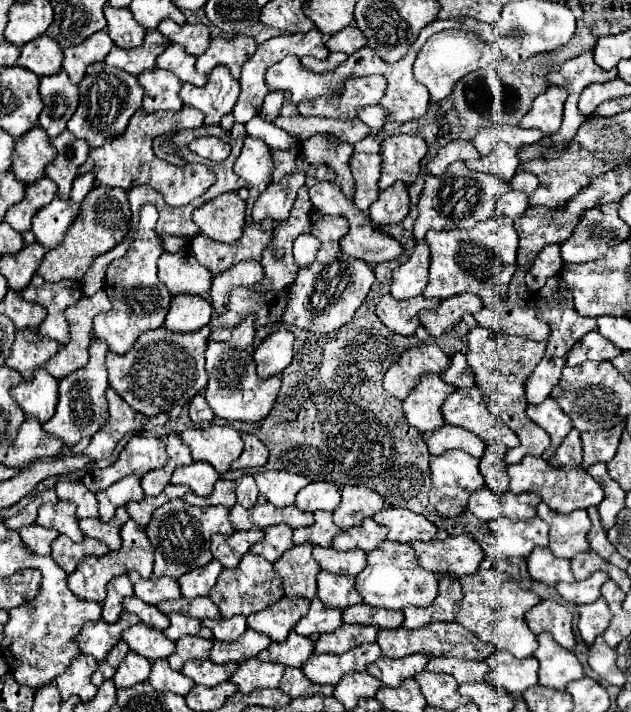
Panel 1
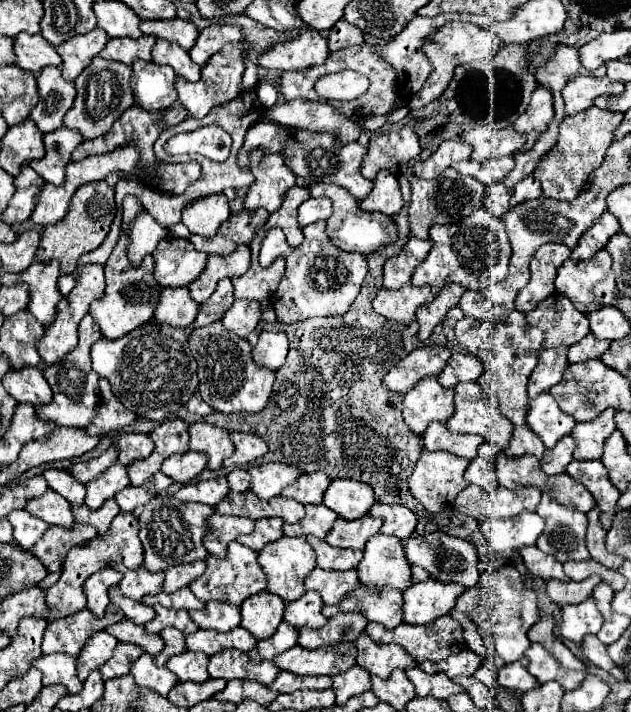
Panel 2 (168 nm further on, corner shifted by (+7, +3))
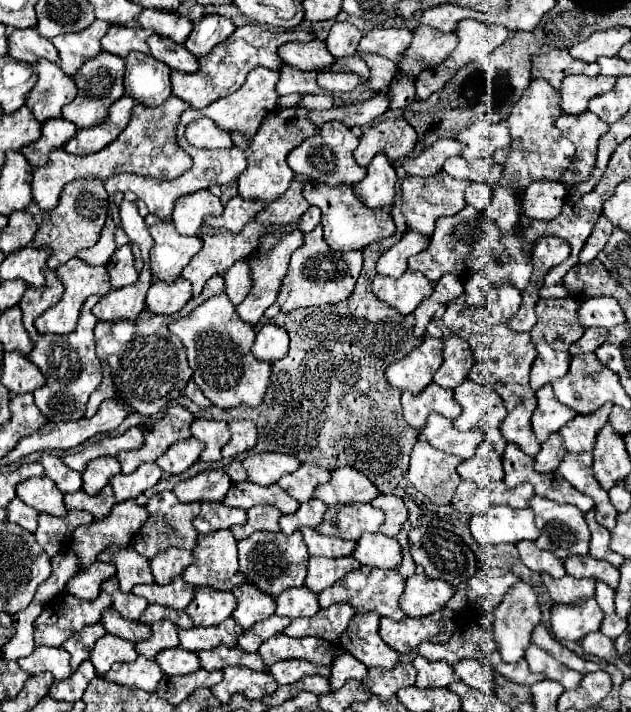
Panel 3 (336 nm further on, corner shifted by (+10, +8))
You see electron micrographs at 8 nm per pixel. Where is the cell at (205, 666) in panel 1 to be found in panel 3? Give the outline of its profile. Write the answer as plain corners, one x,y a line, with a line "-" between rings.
170,648
160,652
160,656
156,656
156,662
160,664
162,672
166,676
176,676
176,674
192,674
196,670
200,670
200,660
196,652
184,650
184,648

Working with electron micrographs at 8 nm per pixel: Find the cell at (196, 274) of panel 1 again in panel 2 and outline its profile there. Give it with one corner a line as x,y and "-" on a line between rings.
165,237
153,251
155,281
161,287
187,287
205,269
207,255
195,251
187,239

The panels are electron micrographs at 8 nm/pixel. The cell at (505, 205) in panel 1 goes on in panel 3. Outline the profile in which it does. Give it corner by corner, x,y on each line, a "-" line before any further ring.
470,184
468,186
468,192
466,192
466,202
478,210
488,210
488,204
490,204
490,198
492,198
492,188
488,184

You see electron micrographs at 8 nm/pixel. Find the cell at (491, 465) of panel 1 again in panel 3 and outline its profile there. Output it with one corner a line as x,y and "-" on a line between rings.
482,440
476,448
476,454
458,466
458,474
462,476
462,480
472,480
482,488
488,486
486,476
496,476
500,472
502,472
502,458
488,440

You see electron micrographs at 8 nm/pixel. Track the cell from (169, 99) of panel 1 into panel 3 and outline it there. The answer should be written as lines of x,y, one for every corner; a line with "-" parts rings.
130,52
126,58
124,88
128,96
144,106
160,106
172,94
170,68
154,56

